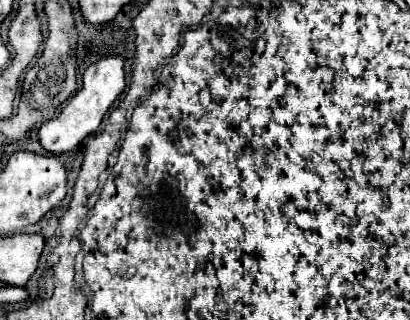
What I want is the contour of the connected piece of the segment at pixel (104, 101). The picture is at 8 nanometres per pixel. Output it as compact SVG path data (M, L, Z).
M104 57L96 63L92 63L82 77L82 87L68 101L64 111L58 117L46 121L38 129L38 141L44 147L44 151L50 155L60 155L60 153L72 151L74 147L80 145L80 141L84 137L98 131L106 111L116 101L116 97L122 93L124 85L126 85L126 81L124 81L124 59L122 57Z

